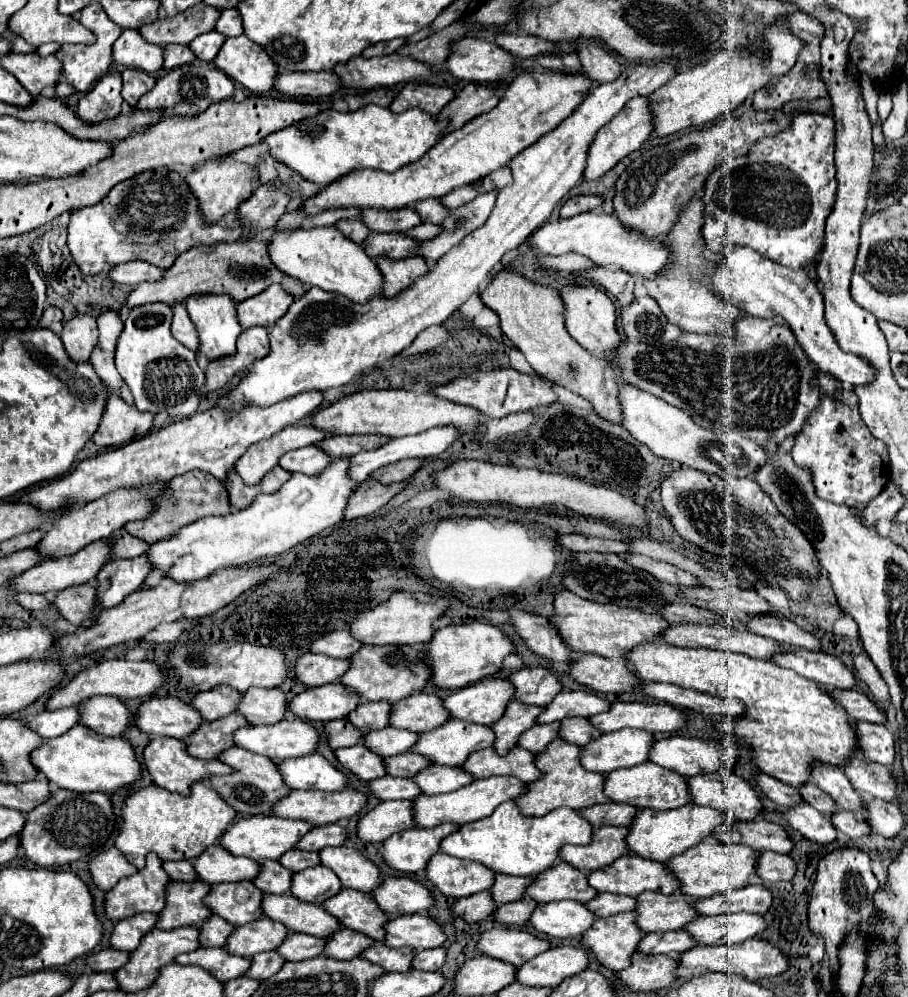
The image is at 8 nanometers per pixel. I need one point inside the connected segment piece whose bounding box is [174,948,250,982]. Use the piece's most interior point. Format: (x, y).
(223, 966)

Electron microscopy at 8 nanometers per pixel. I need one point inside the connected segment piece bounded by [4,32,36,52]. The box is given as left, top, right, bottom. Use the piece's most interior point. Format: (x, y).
(18, 44)

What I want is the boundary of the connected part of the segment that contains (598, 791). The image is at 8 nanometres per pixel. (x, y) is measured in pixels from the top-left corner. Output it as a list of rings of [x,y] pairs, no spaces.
[[[558,738],[546,746],[546,752],[536,754],[536,768],[542,770],[542,778],[526,784],[526,792],[522,796],[518,796],[518,800],[514,800],[524,816],[544,816],[546,812],[550,812],[558,806],[582,810],[582,808],[590,808],[594,804],[608,802],[608,798],[602,792],[604,774],[588,772],[586,768],[582,768],[578,762],[578,752],[580,752],[578,746],[566,744],[564,740]]]

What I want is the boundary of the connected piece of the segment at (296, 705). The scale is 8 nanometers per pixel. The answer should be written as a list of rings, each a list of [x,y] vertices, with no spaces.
[[[336,682],[308,688],[296,694],[288,702],[288,712],[292,716],[298,716],[300,720],[328,722],[348,716],[358,704],[360,704],[358,694]]]

